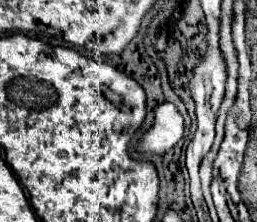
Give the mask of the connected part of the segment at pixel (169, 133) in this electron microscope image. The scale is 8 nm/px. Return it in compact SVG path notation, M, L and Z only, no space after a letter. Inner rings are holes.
M163 103L155 109L155 123L141 137L139 149L163 155L183 137L183 129L185 129L183 117L177 111L177 107L173 103Z

